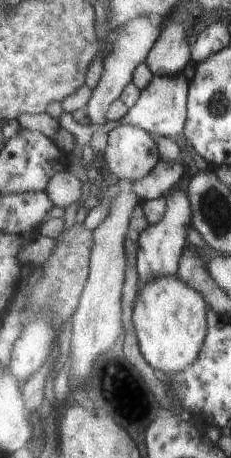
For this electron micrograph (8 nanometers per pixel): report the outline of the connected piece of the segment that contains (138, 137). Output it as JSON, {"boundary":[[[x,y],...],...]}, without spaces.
{"boundary":[[[123,123],[109,134],[104,154],[109,171],[126,185],[149,177],[162,157],[156,135],[140,125]]]}

